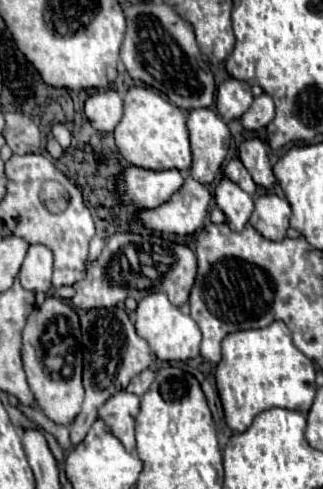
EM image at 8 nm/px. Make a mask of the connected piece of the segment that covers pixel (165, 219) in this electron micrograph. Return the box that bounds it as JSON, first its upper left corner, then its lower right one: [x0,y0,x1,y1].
[138,176,212,236]

